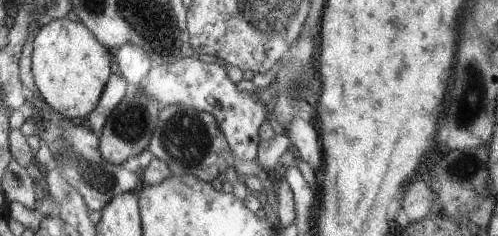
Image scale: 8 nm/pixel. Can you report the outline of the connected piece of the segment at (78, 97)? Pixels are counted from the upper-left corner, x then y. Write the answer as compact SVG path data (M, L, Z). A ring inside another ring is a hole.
M54 19L44 25L34 37L32 75L44 103L55 113L70 121L83 121L103 98L111 80L112 57L106 46L100 45L90 29L80 21Z

